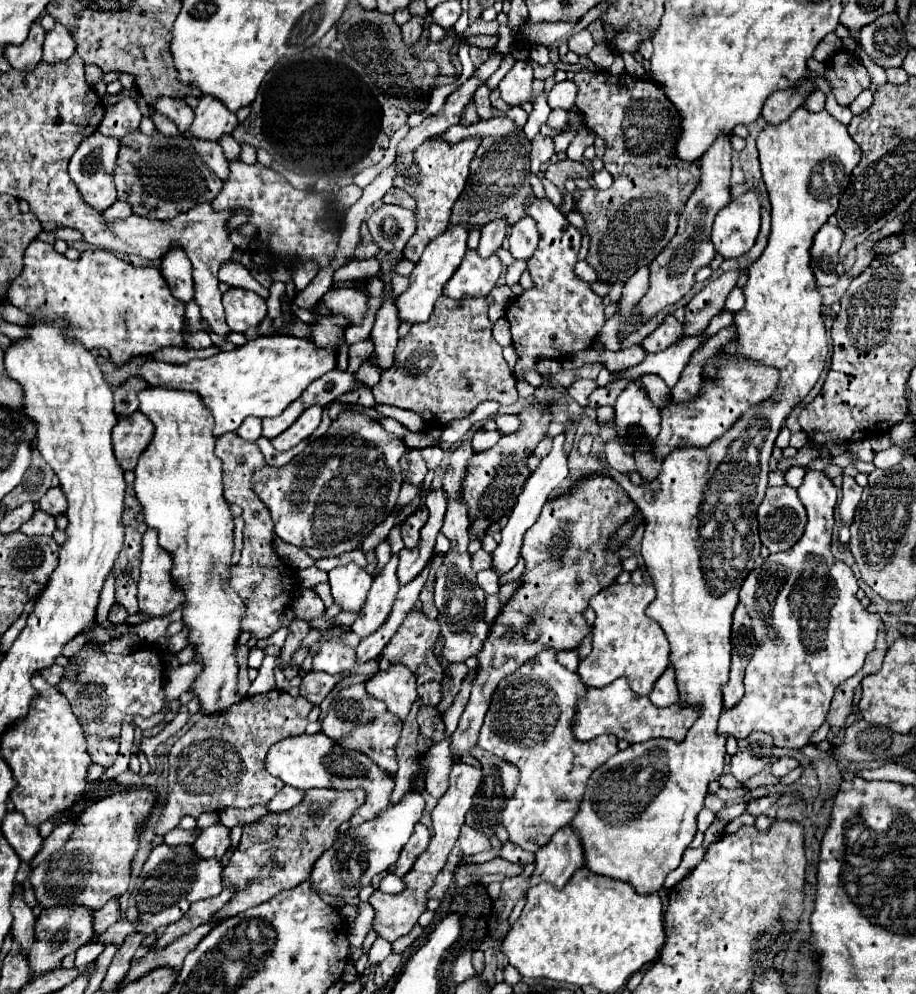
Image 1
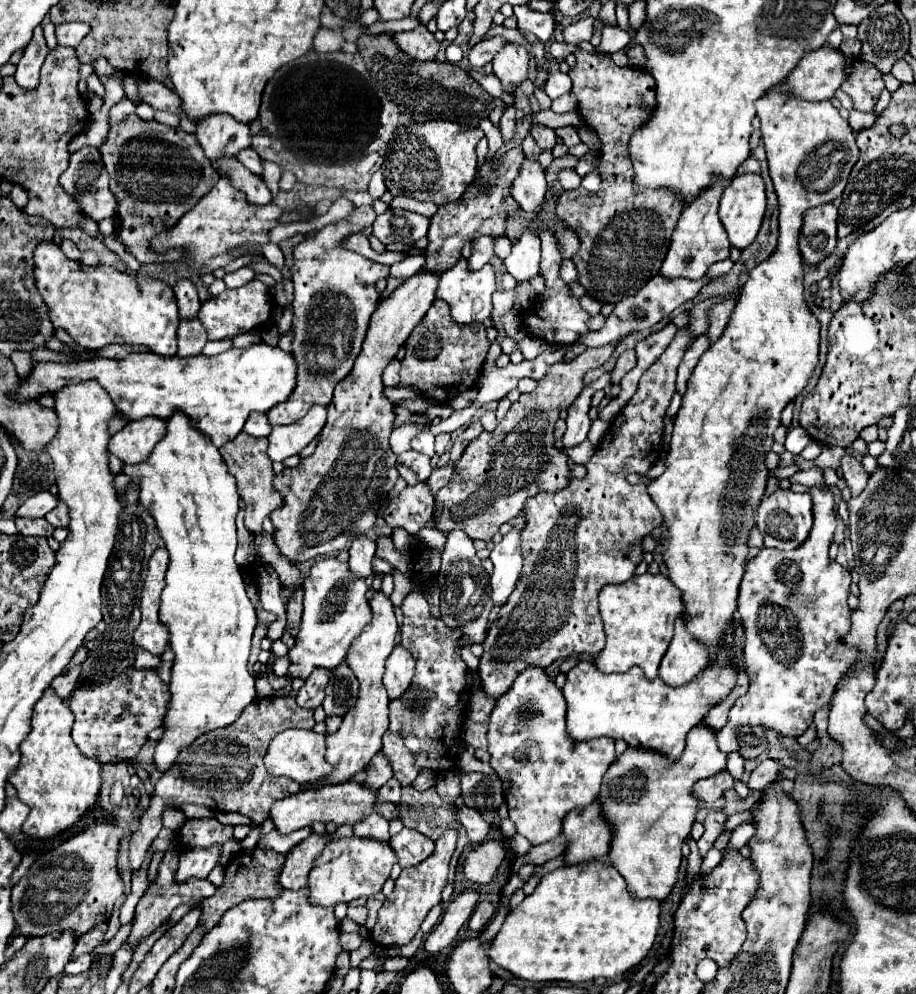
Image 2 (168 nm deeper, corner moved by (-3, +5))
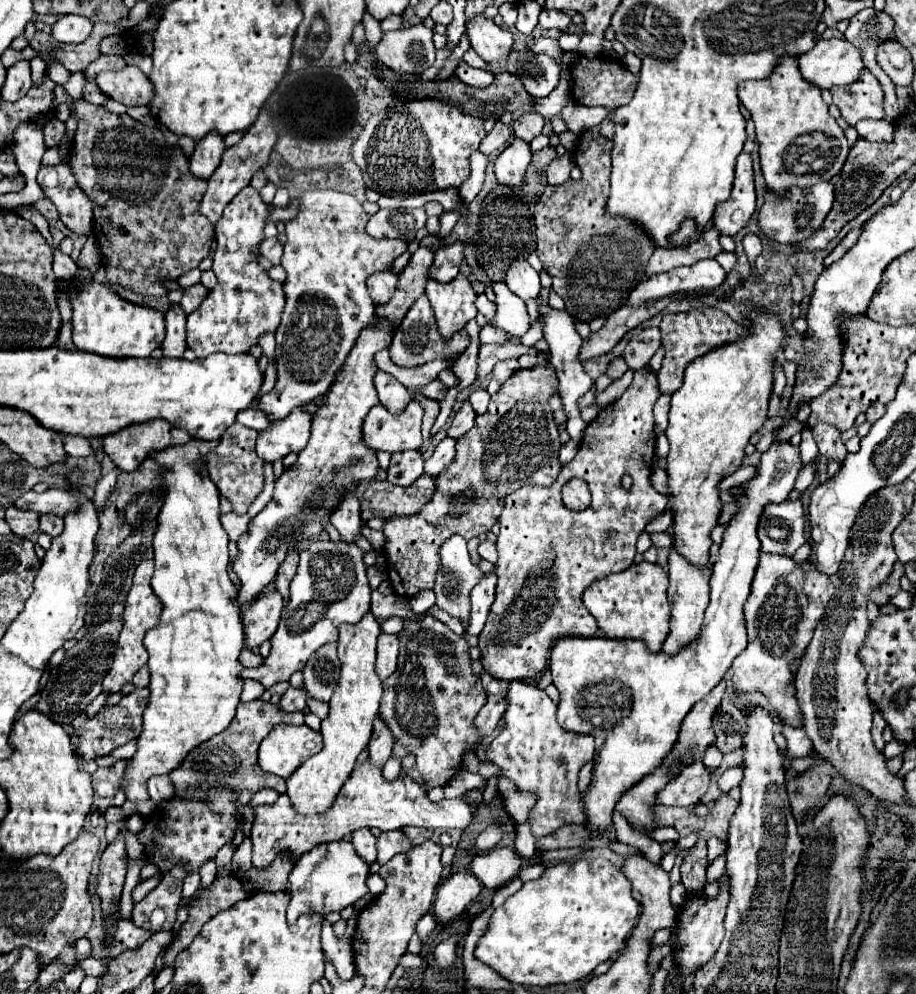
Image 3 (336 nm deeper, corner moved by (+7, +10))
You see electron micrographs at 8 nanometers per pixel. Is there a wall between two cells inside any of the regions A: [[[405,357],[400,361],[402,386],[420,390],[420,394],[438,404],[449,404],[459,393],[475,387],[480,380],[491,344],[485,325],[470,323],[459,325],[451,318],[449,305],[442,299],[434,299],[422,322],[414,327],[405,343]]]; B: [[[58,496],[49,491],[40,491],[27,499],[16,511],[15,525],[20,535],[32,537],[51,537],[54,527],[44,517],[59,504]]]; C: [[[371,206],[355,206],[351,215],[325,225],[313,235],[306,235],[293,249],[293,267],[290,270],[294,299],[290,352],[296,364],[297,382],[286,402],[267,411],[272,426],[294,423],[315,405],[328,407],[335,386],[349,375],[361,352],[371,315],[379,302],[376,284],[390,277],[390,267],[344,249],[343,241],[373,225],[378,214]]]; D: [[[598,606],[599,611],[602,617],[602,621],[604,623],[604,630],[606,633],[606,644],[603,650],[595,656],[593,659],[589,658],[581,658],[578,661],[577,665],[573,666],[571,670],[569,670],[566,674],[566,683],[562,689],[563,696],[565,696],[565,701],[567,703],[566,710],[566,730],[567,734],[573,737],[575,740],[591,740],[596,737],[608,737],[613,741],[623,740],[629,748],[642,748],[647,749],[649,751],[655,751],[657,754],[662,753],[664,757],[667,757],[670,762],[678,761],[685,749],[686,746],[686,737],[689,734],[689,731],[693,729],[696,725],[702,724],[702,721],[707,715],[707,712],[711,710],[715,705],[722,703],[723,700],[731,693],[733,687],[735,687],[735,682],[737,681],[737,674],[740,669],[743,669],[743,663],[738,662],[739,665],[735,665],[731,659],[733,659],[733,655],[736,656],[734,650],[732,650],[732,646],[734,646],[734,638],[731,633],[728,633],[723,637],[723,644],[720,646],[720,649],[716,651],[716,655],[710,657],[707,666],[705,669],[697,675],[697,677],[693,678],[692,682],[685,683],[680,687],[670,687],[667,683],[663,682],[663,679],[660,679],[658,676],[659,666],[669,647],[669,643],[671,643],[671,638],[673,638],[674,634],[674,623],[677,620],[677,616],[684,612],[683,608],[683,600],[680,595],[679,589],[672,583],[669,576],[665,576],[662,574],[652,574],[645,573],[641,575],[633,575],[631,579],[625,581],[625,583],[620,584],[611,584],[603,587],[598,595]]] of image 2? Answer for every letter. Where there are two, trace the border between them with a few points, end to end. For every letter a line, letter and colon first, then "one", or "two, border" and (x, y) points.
A: one
B: two, border (16, 516), (30, 517), (43, 518)
C: one
D: two, border (593, 659), (594, 664), (603, 671), (623, 671), (636, 665), (649, 678), (658, 676)

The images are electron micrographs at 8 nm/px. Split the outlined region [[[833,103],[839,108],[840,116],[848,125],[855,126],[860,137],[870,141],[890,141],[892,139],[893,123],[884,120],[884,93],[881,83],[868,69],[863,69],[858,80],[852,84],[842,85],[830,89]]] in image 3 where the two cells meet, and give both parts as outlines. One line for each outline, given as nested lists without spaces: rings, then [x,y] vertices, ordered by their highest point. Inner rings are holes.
[[[863,69],[852,84],[830,89],[833,103],[848,125],[855,126],[863,119],[884,118],[884,93],[881,83],[868,69]]]
[[[863,119],[855,124],[860,137],[870,141],[890,141],[892,139],[893,123],[884,119]]]

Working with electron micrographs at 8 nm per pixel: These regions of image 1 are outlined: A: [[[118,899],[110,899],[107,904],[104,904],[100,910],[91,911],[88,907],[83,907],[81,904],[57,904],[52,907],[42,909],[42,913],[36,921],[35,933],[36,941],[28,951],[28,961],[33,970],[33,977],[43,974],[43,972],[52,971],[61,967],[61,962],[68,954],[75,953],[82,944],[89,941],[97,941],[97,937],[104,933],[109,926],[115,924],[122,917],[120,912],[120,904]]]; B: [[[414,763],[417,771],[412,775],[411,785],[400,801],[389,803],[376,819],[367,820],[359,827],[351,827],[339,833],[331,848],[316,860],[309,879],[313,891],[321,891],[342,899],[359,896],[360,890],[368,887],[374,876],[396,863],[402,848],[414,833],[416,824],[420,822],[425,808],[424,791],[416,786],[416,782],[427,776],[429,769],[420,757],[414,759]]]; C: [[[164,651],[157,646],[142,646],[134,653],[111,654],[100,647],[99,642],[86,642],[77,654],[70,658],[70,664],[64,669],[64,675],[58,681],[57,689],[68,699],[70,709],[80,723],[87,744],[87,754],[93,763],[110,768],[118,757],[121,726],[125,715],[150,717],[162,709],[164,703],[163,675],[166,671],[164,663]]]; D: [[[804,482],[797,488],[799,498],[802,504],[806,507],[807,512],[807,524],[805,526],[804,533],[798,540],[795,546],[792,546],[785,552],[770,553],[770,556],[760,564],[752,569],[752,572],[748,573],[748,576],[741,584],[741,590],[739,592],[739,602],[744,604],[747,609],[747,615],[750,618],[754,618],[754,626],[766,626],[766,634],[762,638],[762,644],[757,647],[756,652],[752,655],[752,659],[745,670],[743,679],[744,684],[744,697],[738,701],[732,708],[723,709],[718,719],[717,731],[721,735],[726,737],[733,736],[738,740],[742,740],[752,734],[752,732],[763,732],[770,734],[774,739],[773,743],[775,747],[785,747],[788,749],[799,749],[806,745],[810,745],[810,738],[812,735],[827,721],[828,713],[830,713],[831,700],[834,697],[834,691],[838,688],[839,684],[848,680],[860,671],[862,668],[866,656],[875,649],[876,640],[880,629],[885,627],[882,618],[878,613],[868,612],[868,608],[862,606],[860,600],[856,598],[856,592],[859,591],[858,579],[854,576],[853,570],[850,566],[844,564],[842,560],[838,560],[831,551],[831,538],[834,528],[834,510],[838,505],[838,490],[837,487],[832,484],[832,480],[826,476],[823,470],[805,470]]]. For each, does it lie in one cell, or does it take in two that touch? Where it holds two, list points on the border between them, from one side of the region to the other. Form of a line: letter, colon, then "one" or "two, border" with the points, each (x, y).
A: two, border (95, 911), (92, 917), (93, 940)
B: one
C: one
D: one

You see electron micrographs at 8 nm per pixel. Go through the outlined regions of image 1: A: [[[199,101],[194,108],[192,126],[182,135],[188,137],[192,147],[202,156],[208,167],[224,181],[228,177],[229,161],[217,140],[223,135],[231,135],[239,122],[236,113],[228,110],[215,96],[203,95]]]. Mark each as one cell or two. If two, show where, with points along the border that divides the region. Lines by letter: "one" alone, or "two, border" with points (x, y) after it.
A: two, border (188, 137), (191, 134), (195, 138), (210, 139), (216, 142)

